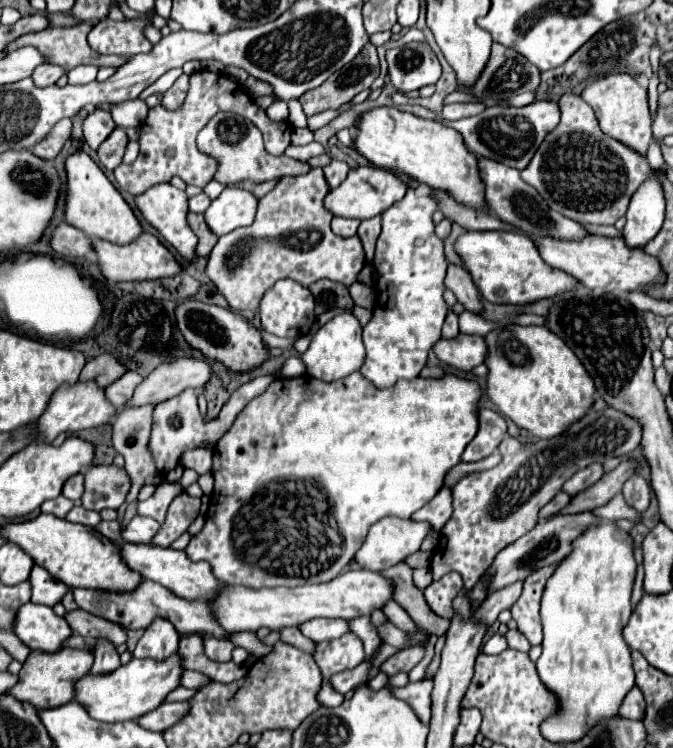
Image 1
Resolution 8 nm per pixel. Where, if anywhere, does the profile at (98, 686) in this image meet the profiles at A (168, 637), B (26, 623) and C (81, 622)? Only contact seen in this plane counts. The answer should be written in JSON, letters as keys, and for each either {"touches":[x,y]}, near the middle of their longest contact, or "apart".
{"A":{"touches":[154,659]},"B":"apart","C":"apart"}

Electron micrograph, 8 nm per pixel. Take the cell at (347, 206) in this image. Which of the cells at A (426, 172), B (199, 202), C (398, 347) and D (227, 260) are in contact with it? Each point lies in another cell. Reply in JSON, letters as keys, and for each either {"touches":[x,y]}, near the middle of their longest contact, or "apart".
{"A":{"touches":[389,169]},"B":"apart","C":{"touches":[396,201]},"D":{"touches":[323,204]}}

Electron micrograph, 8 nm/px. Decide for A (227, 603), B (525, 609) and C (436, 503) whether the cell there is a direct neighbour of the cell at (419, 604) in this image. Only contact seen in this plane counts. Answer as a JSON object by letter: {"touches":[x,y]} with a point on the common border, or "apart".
{"A":{"touches":[394,582]},"B":"apart","C":"apart"}

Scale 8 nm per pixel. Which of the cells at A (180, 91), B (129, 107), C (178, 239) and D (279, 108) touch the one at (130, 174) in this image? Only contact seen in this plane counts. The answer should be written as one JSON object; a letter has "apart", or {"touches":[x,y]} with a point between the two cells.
{"A":{"touches":[183,102]},"B":{"touches":[145,118]},"C":{"touches":[151,186]},"D":{"touches":[272,119]}}

